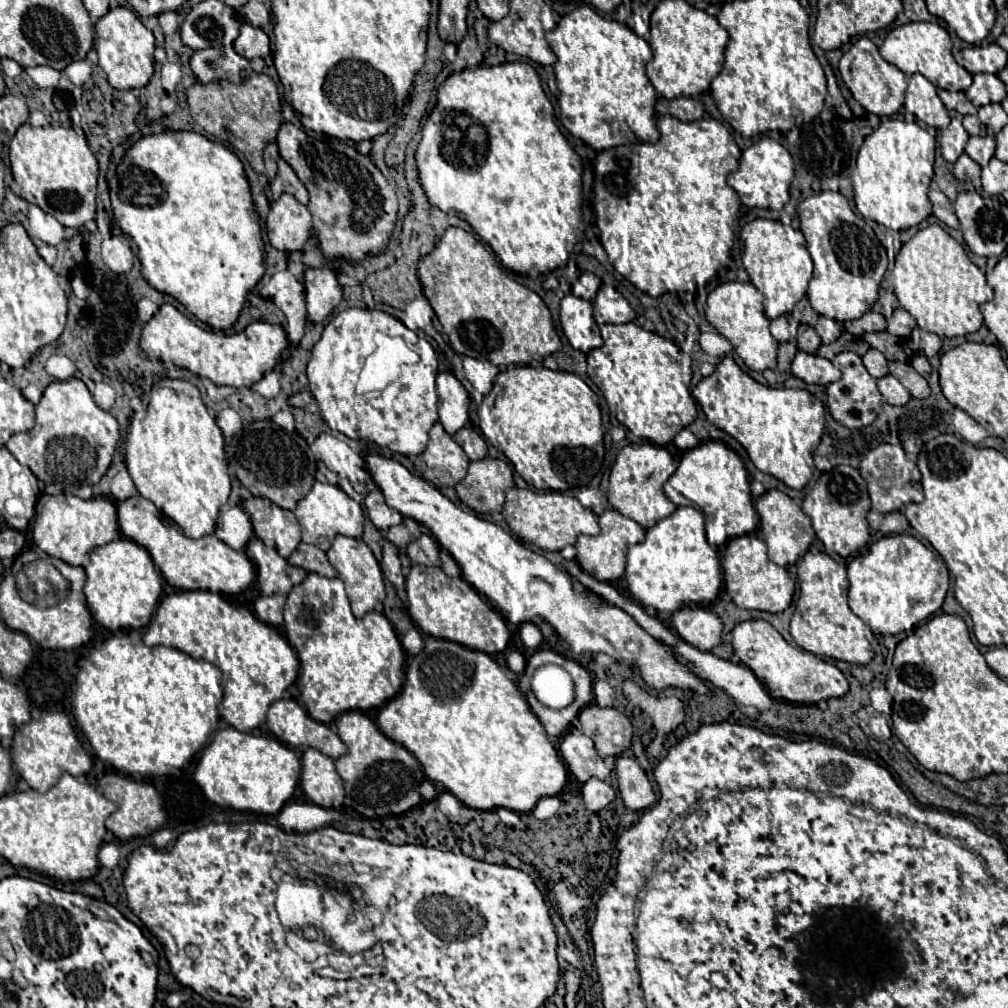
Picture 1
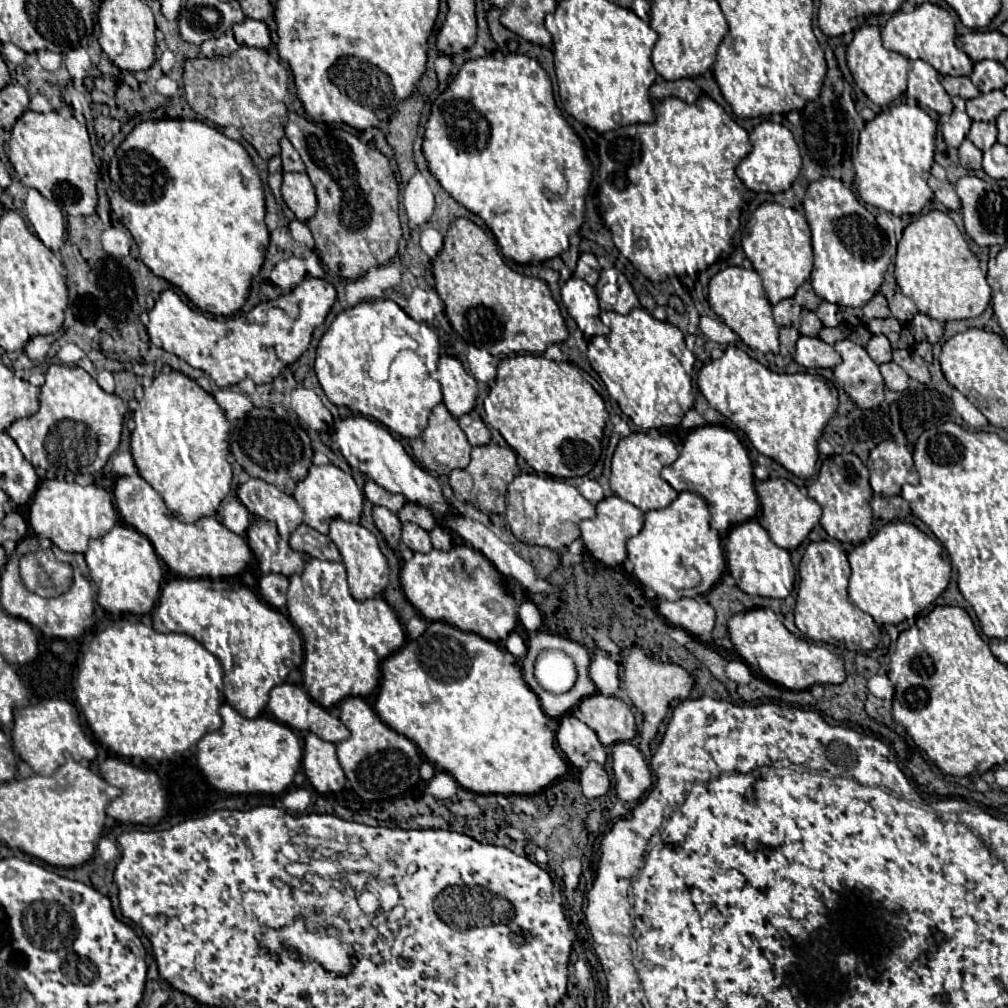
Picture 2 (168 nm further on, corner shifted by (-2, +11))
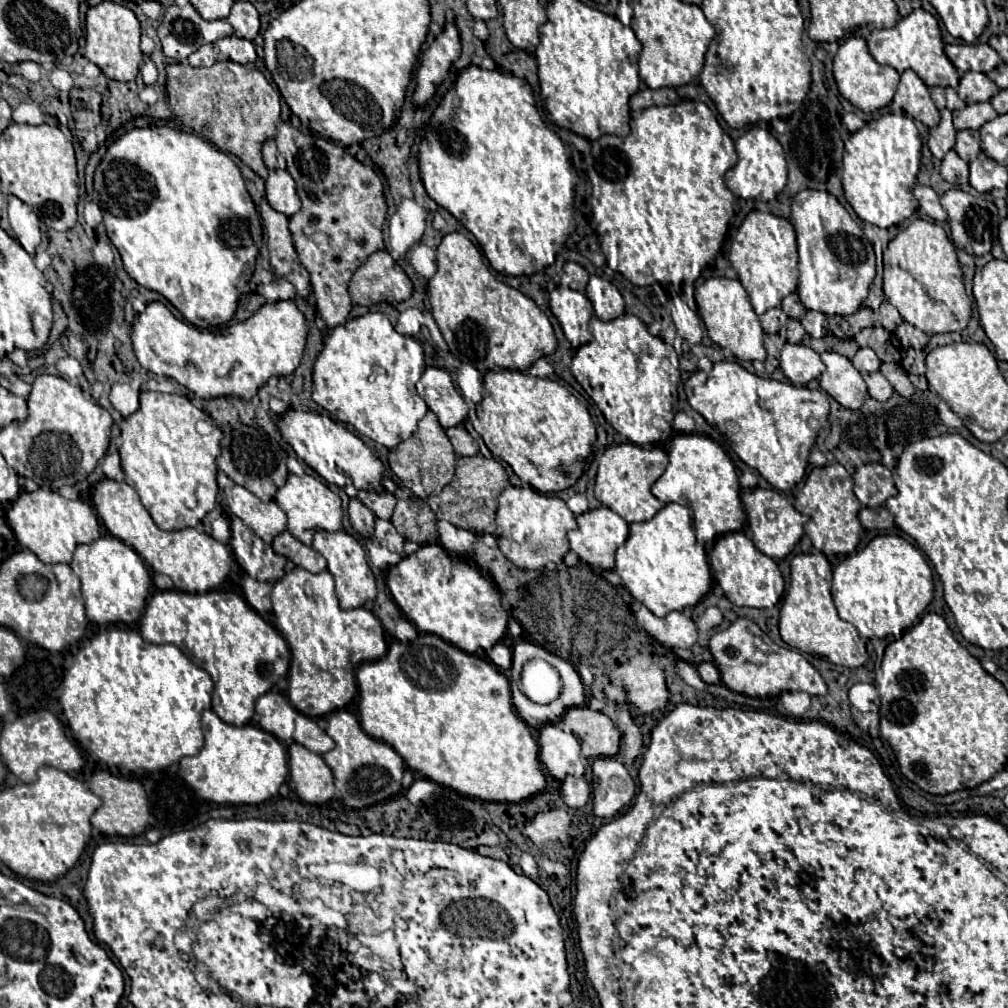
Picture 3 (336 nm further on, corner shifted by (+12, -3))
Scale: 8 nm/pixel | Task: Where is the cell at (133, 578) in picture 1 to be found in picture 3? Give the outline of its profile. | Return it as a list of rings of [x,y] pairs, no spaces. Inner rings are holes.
[[[100,537],[76,547],[70,567],[82,581],[86,617],[92,623],[134,623],[140,619],[150,589],[150,571],[132,547],[116,537]]]

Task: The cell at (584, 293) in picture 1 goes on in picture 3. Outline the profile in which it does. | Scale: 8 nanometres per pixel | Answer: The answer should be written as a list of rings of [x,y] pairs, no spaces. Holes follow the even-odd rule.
[[[566,263],[566,265],[564,265],[564,275],[562,275],[560,285],[582,293],[582,291],[586,289],[586,285],[588,285],[588,277],[590,277],[590,275],[586,273],[586,269],[580,267],[578,263]]]

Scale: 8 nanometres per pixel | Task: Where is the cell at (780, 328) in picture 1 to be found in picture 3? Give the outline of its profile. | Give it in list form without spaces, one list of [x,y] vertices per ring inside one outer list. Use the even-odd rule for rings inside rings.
[[[768,309],[762,317],[760,317],[760,323],[762,323],[762,329],[764,333],[778,333],[780,327],[788,321],[786,313],[782,309]]]

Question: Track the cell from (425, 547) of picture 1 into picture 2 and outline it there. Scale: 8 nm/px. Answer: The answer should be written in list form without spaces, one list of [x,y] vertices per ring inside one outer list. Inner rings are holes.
[[[404,523],[402,525],[402,541],[412,549],[412,551],[420,551],[420,553],[428,553],[432,549],[430,543],[430,535],[428,531],[424,531],[420,525],[414,523]]]

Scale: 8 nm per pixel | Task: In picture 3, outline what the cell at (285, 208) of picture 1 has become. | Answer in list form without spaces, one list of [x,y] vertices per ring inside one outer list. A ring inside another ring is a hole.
[[[270,171],[266,179],[266,197],[272,209],[286,217],[292,217],[294,213],[300,211],[296,185],[288,171]]]

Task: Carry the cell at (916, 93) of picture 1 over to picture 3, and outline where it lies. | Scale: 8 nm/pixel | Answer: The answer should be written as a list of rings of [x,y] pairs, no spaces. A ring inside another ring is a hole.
[[[904,71],[896,87],[894,103],[912,119],[922,121],[926,127],[936,127],[940,113],[930,99],[930,91],[914,71]]]

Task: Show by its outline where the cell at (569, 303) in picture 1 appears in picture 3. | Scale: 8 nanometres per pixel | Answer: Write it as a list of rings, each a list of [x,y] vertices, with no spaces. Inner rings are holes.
[[[556,287],[550,293],[548,303],[572,347],[580,347],[592,341],[592,335],[588,331],[588,323],[592,319],[592,303],[588,303],[588,297],[584,293]]]

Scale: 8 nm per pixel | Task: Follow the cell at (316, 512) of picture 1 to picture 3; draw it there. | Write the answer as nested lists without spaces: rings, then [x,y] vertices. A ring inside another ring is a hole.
[[[290,475],[286,485],[278,489],[274,501],[288,515],[288,531],[302,541],[304,545],[312,545],[312,537],[316,531],[340,531],[342,529],[342,501],[336,493],[332,493],[320,479],[312,475]]]

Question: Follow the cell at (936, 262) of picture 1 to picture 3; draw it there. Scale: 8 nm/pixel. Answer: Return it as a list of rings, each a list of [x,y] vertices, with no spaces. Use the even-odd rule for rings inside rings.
[[[916,219],[888,243],[883,253],[883,292],[906,323],[928,335],[962,331],[972,315],[956,249],[938,223]]]

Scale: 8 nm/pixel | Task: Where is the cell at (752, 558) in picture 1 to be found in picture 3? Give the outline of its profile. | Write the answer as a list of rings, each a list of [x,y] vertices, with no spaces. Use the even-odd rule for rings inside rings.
[[[740,531],[722,535],[716,541],[710,553],[710,567],[726,599],[738,607],[756,607],[756,609],[774,607],[784,593],[784,579],[778,565],[770,557],[760,553],[754,547],[754,543]]]

